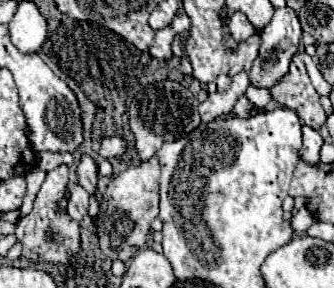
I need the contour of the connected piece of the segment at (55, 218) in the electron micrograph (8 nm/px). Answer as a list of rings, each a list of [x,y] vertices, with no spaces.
[[[66,164],[56,166],[52,172],[48,172],[48,176],[34,200],[32,212],[28,216],[20,218],[16,224],[16,238],[22,244],[22,258],[28,262],[66,264],[80,250],[78,228],[60,228],[60,226],[78,226],[78,222],[70,220],[70,216],[66,212],[60,212],[60,206],[58,206],[58,202],[64,198],[64,192],[68,186],[68,176],[70,176],[70,166],[66,166]]]

